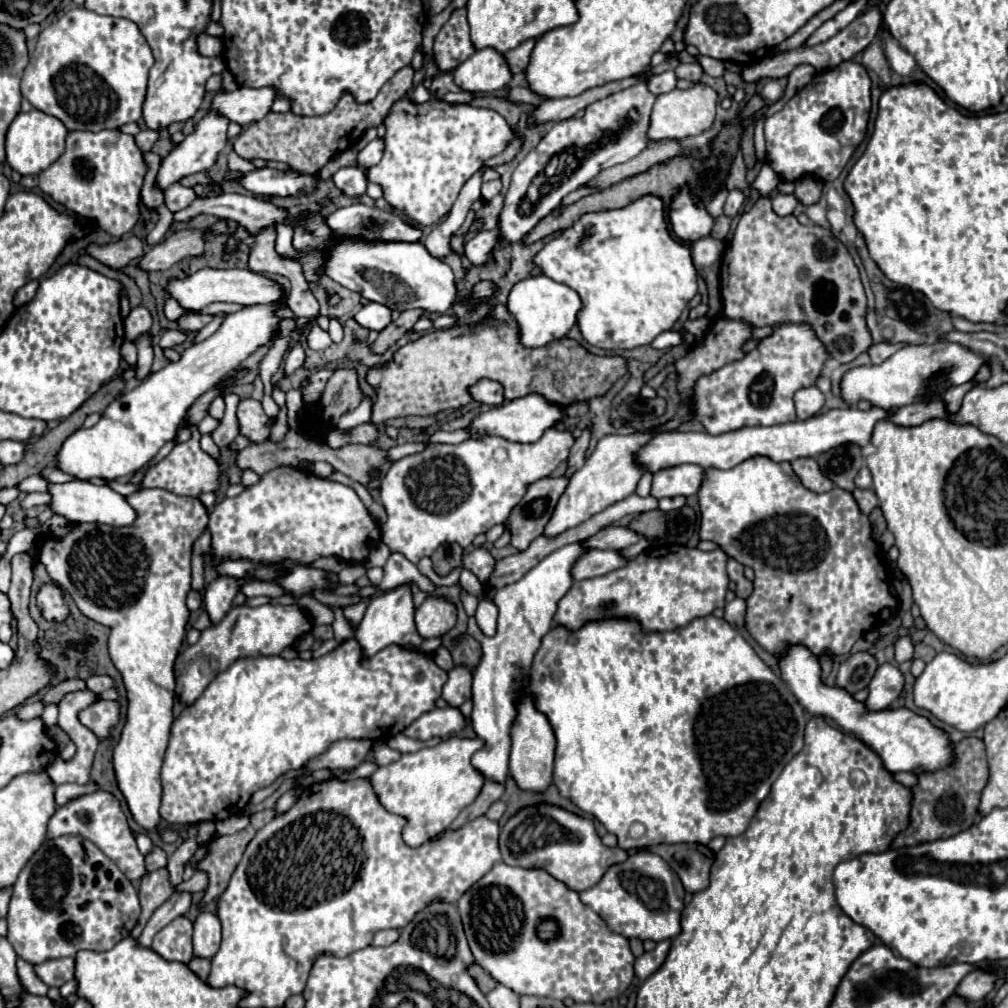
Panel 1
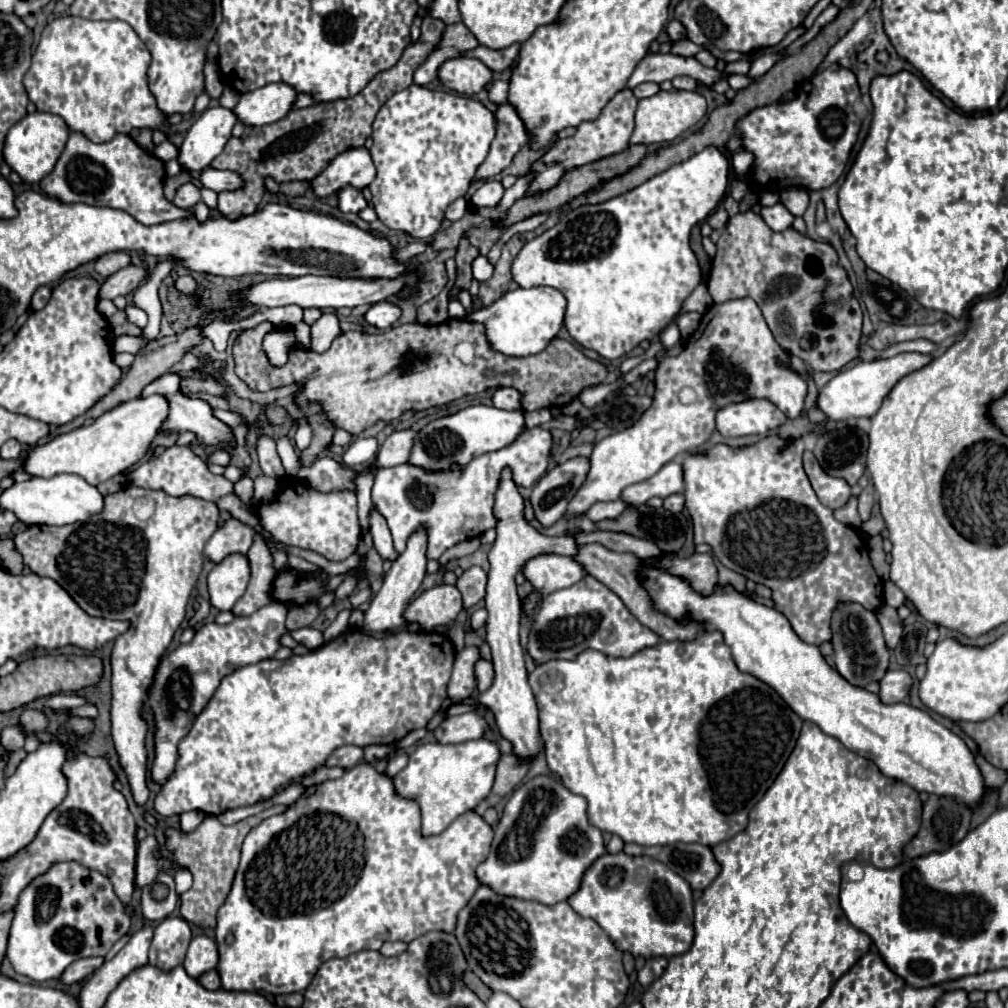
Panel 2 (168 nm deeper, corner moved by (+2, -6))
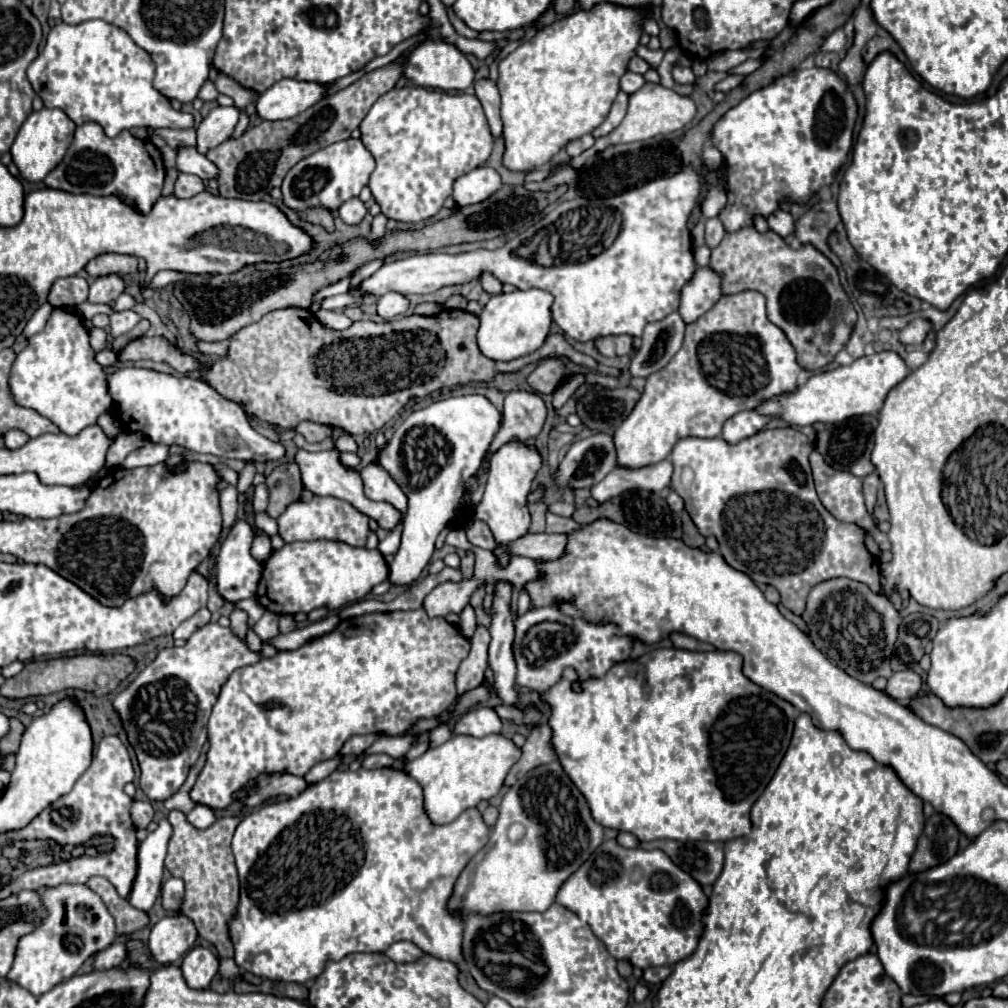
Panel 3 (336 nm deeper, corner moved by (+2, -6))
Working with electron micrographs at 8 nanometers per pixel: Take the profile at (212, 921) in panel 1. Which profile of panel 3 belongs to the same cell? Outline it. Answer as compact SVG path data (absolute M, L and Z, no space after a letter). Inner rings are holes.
M192 947L182 961L182 973L192 989L206 989L218 973L218 957L208 947Z

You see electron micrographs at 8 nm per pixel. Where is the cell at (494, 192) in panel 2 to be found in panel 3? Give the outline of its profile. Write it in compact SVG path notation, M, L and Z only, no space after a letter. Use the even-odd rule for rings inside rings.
M478 167L478 169L462 175L460 179L456 179L452 197L456 199L456 203L460 207L474 205L474 203L482 203L482 199L488 199L490 195L494 195L494 191L498 191L498 187L502 187L500 175L492 167Z

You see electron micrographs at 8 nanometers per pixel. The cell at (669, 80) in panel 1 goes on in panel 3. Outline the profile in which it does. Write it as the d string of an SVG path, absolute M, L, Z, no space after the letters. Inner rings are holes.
M628 71L628 73L624 73L624 77L620 79L620 89L622 89L622 91L626 91L626 93L630 95L630 93L634 93L634 91L642 89L642 87L644 87L644 83L646 83L646 79L644 79L642 75L636 75L636 73Z

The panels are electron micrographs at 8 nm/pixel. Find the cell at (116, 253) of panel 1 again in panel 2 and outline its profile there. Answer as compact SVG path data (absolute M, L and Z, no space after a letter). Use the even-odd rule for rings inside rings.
M120 251L120 253L106 253L106 255L98 257L94 269L96 269L98 275L108 277L108 275L112 275L112 273L116 273L116 271L128 267L128 265L130 265L130 255Z

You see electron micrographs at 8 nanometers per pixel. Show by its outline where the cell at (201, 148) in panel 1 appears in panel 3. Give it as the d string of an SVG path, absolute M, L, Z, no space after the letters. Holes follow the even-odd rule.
M236 107L212 109L196 129L198 153L206 155L210 149L214 149L220 143L224 143L226 139L230 139L234 133L234 127L238 123L238 115L240 115L240 111Z

